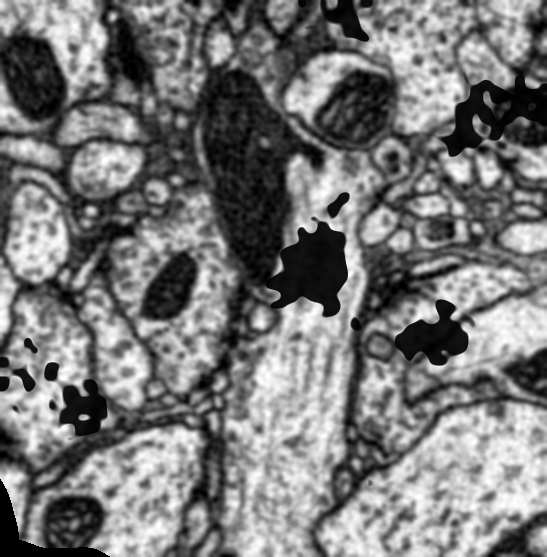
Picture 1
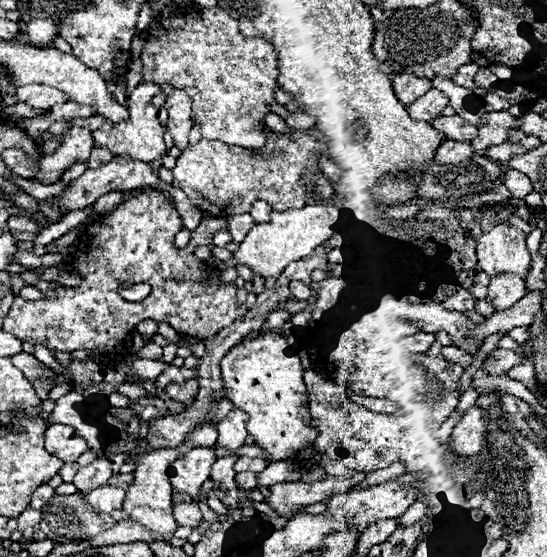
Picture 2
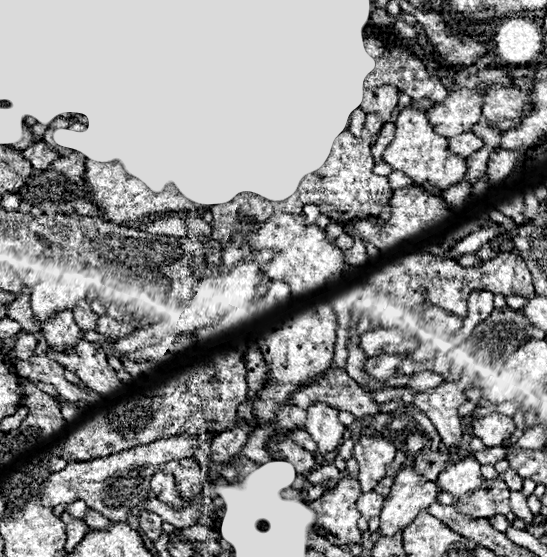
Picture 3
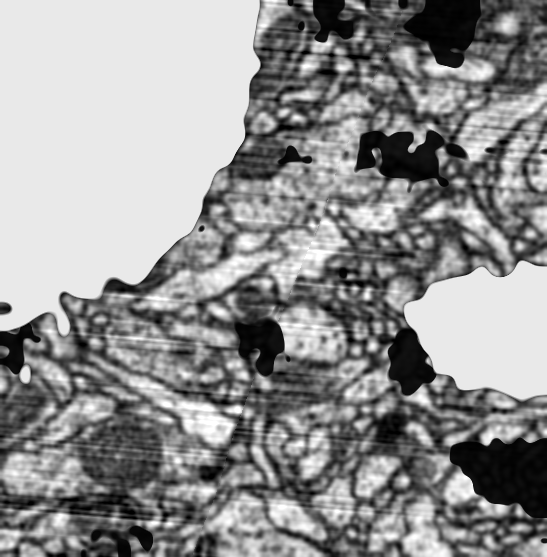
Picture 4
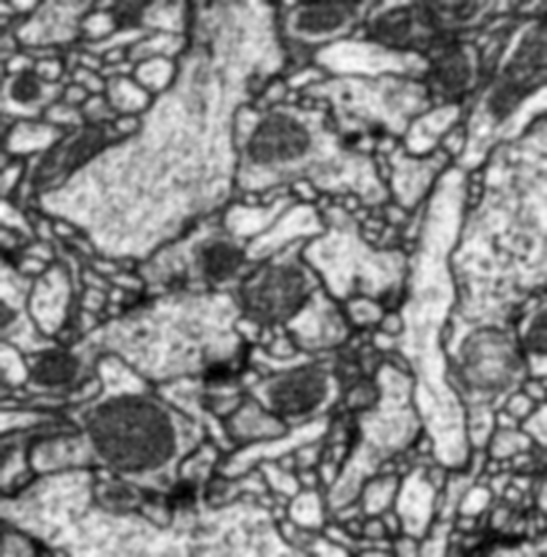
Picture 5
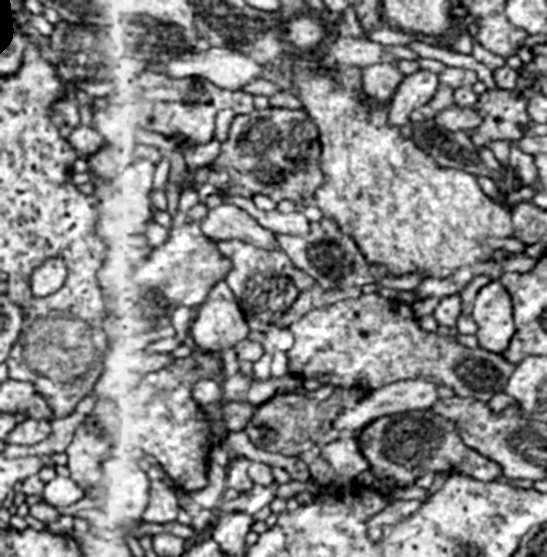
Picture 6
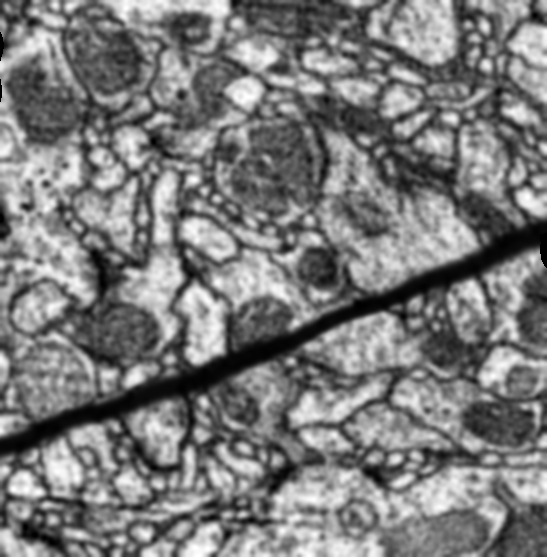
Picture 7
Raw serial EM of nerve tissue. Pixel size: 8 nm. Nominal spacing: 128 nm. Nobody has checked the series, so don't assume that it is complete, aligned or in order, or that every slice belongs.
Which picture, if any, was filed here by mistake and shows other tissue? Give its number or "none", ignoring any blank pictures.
1

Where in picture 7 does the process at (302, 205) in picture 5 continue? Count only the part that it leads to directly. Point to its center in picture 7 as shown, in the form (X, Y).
(200, 233)

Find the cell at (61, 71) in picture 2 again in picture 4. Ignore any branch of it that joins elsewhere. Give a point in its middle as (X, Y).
(436, 99)

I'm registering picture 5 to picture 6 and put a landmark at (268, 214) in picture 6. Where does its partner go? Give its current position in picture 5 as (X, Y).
(278, 205)

